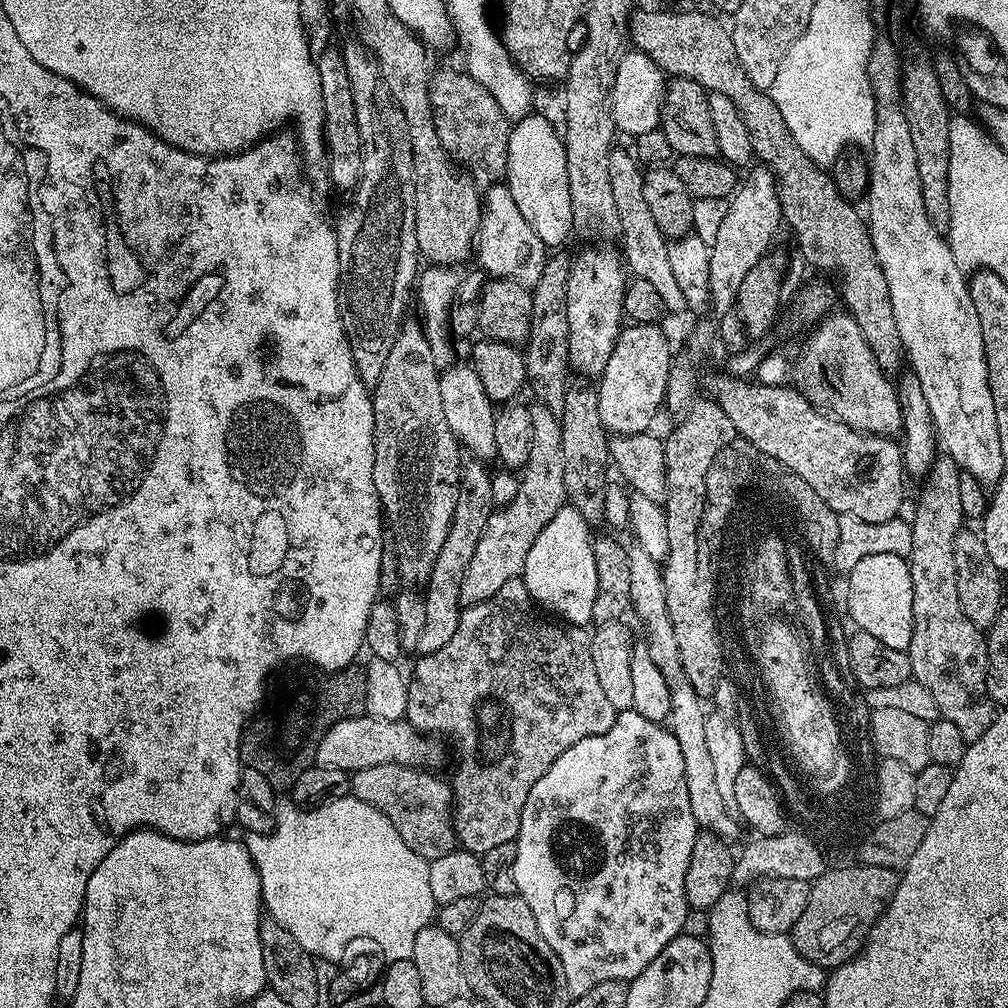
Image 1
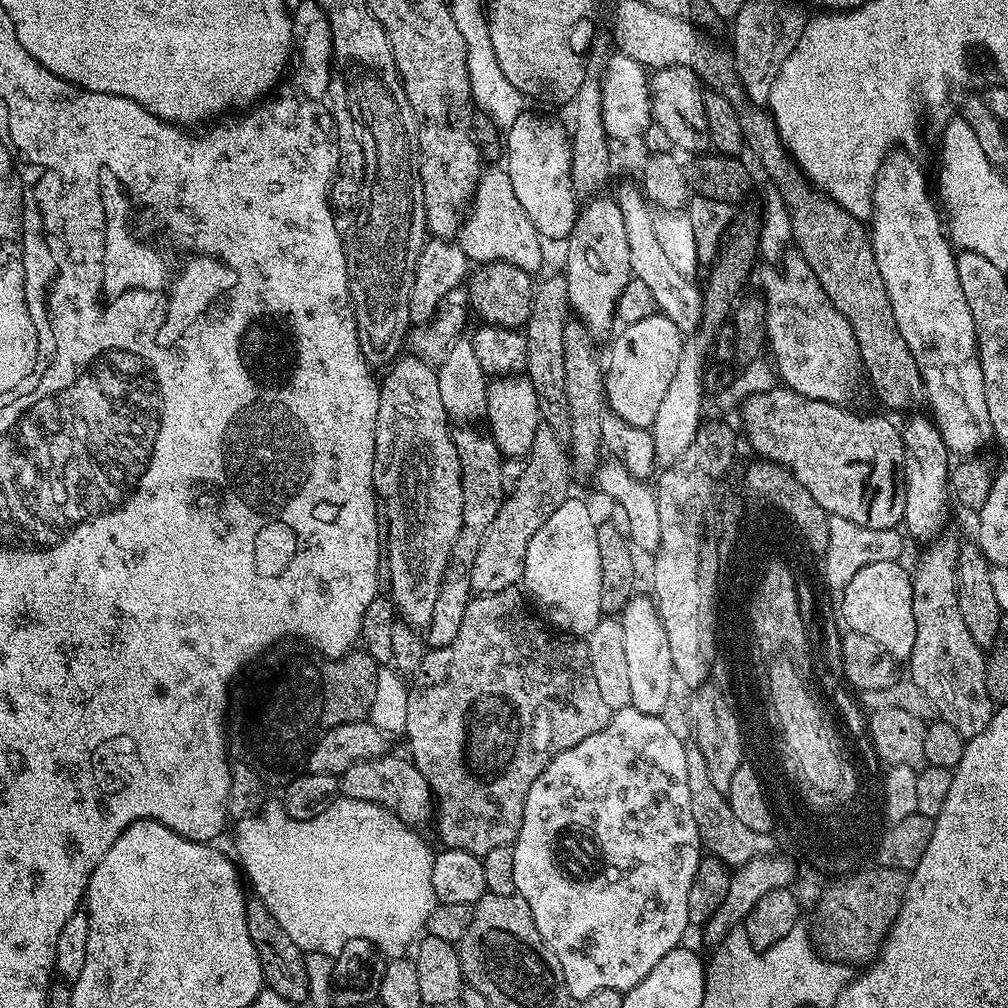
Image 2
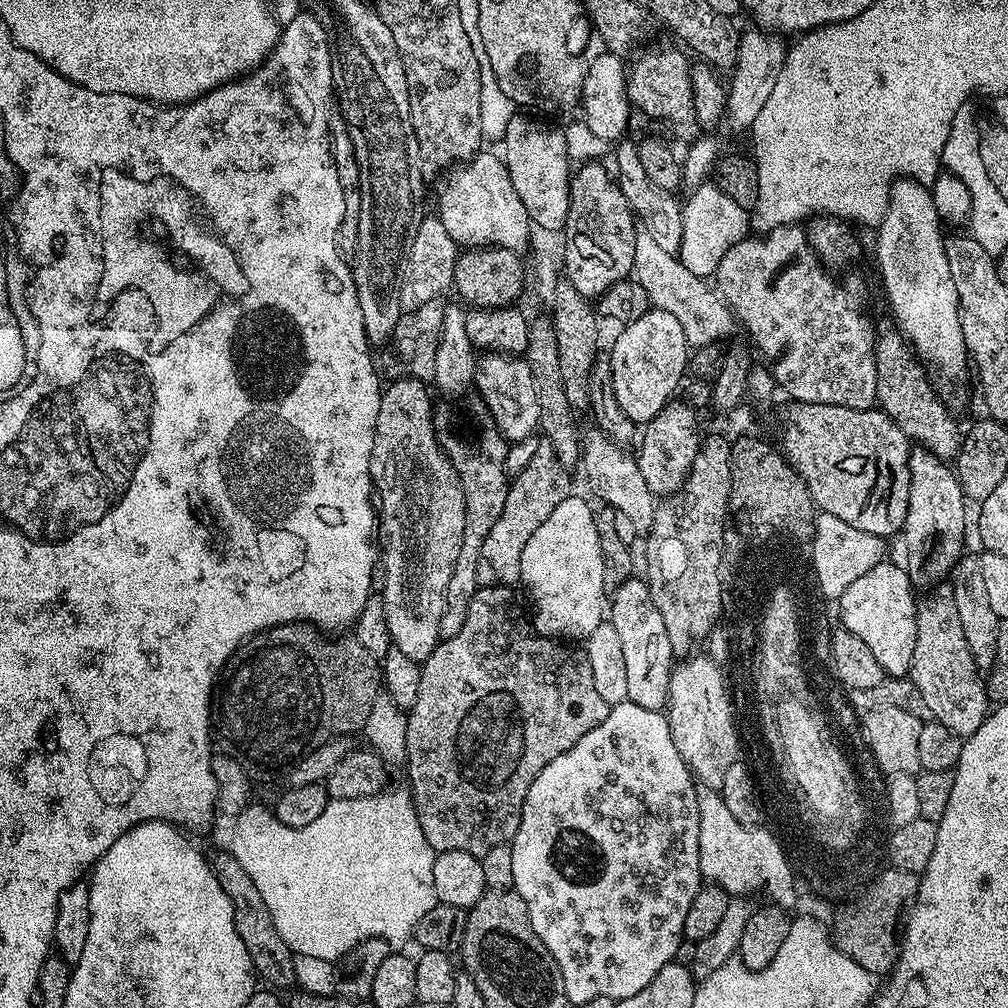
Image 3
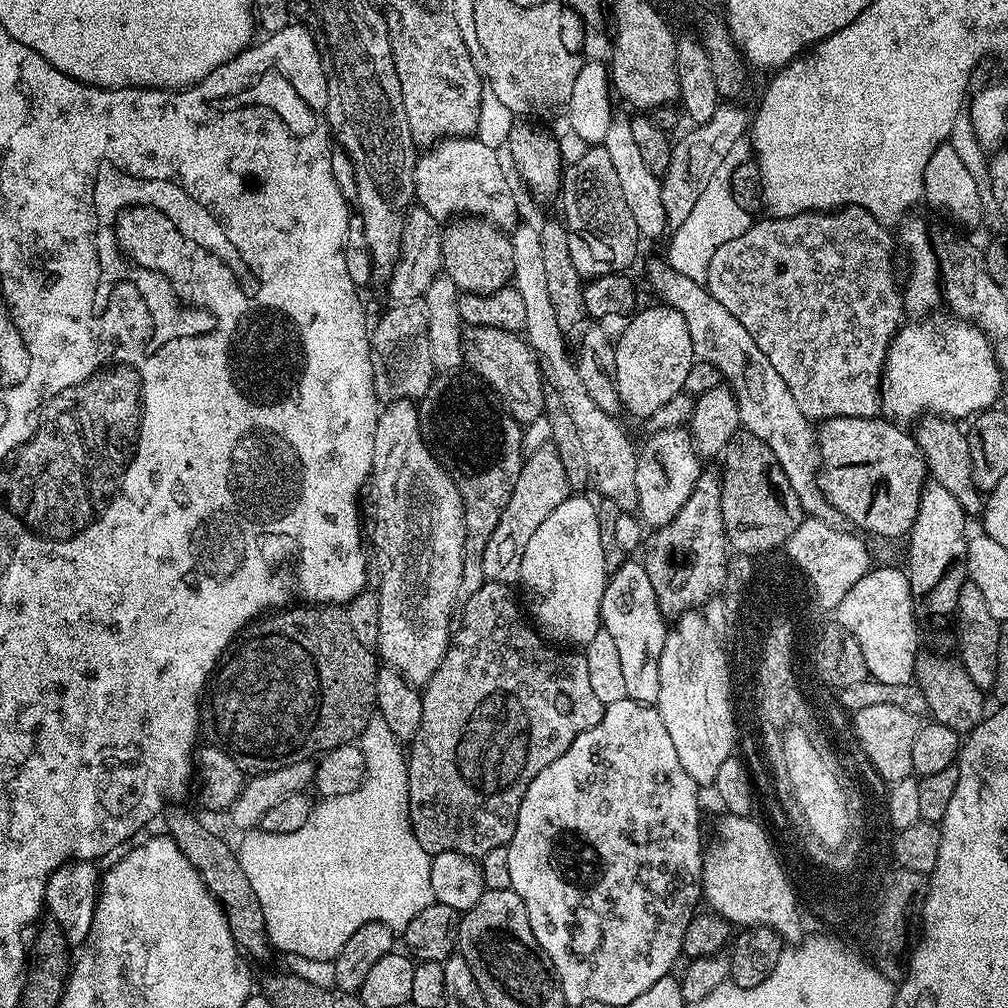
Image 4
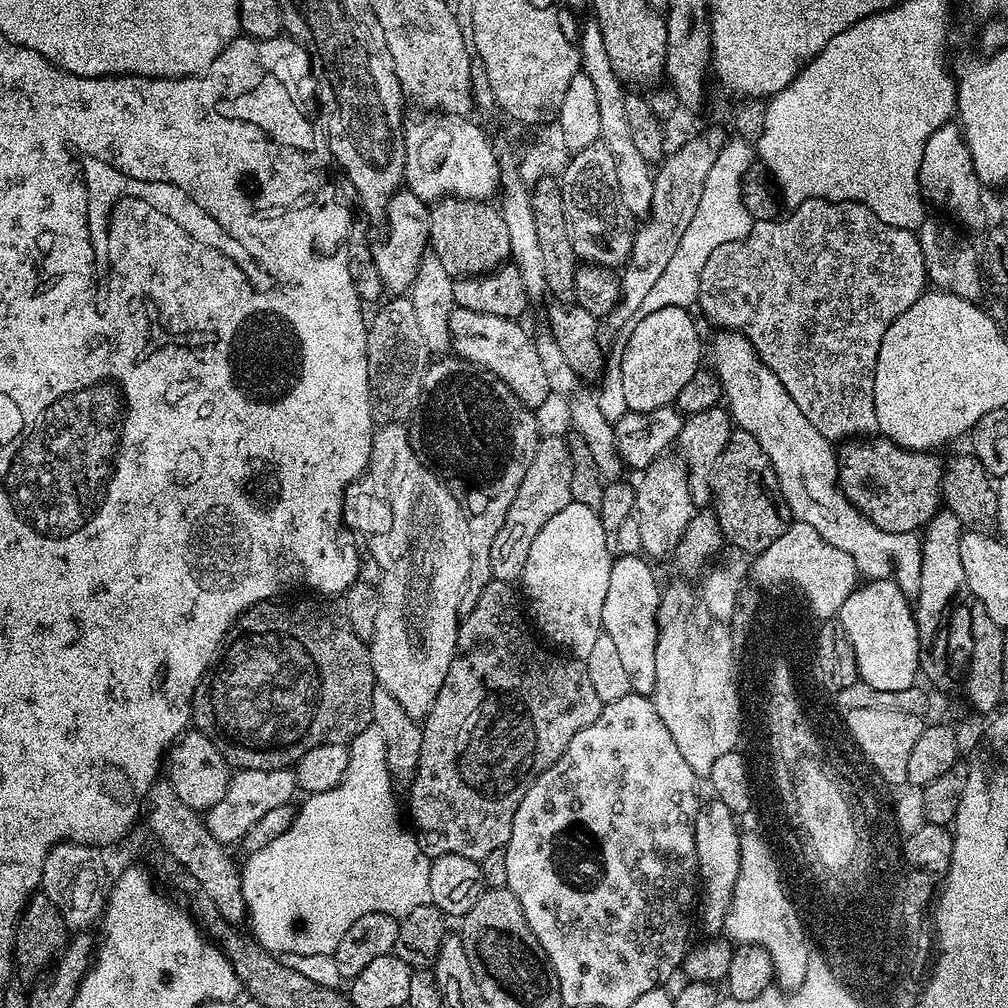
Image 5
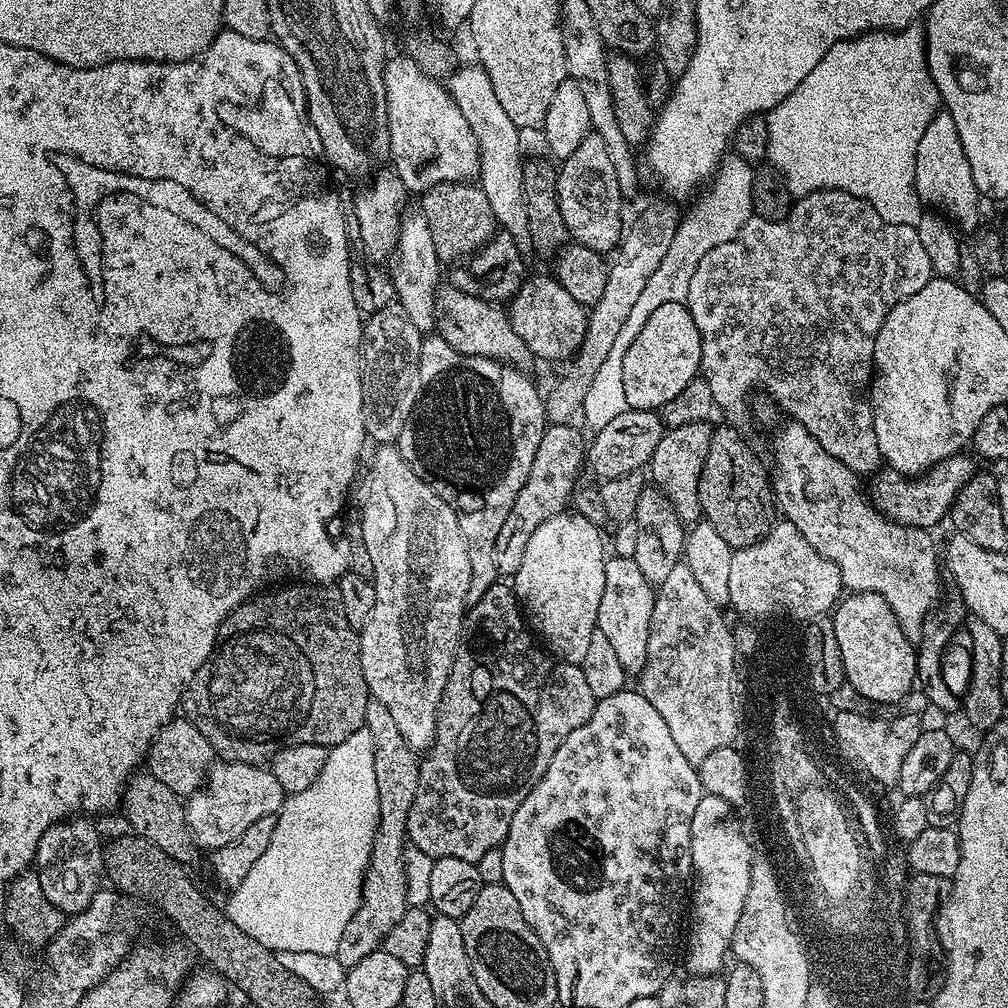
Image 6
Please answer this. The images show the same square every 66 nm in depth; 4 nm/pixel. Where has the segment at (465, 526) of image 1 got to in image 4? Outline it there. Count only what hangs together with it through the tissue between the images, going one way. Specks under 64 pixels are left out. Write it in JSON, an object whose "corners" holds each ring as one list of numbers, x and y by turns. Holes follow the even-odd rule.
{"corners":[[440,374,436,381,423,389,418,400,420,429,422,438,427,442,428,449,436,459,452,473,456,481,466,522,466,550,462,562,462,584,458,586,457,605,462,606,486,582,482,570,482,558,486,554,486,542,490,542,490,534,498,526,498,518,502,518,502,510,510,502,510,494,514,494,514,482,518,482,520,467,524,464,522,453,524,428,504,407,499,396,480,379,471,374]]}

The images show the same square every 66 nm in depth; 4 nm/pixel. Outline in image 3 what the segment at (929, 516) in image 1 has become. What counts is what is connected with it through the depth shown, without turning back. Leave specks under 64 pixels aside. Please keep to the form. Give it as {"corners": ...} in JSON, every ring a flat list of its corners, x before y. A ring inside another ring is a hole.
{"corners":[[937,587,916,606,918,634,914,638,914,658,910,679,930,706,935,723,954,730,962,738,975,734,988,716,990,701,982,669,974,662,970,646,966,646,966,633,958,619,958,606,954,606,951,587]]}

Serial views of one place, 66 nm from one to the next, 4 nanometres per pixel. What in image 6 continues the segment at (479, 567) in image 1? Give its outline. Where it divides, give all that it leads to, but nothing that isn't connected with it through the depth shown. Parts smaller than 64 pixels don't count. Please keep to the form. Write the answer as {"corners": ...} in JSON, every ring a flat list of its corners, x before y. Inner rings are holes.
{"corners":[[549,423,542,434,542,442,538,442,538,454,534,454,534,466,530,466,530,478,526,478,526,486,518,490,518,498,514,498,514,510,502,522,502,531,498,533,496,543,496,571,501,577,515,577,518,566,522,566,522,554,526,554,526,545,530,543,530,534,542,526,550,518,569,507,573,491,578,483,576,475,586,460,586,436,571,423]]}

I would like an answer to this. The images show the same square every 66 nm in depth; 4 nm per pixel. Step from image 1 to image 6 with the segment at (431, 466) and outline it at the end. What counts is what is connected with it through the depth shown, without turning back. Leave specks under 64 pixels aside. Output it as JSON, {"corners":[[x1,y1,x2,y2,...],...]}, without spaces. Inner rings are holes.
{"corners":[[380,446,375,450,364,481,363,476,359,481,360,489,359,484,355,489,356,504,360,507,359,543,374,562,371,581,376,588,374,610,370,610,370,618,358,632,362,678,366,678,369,697,390,710,398,734,406,738,411,748,427,750,436,733,442,694,452,673,464,625,466,594,470,590,470,554,456,512,415,467,408,465,409,457,396,446]]}

